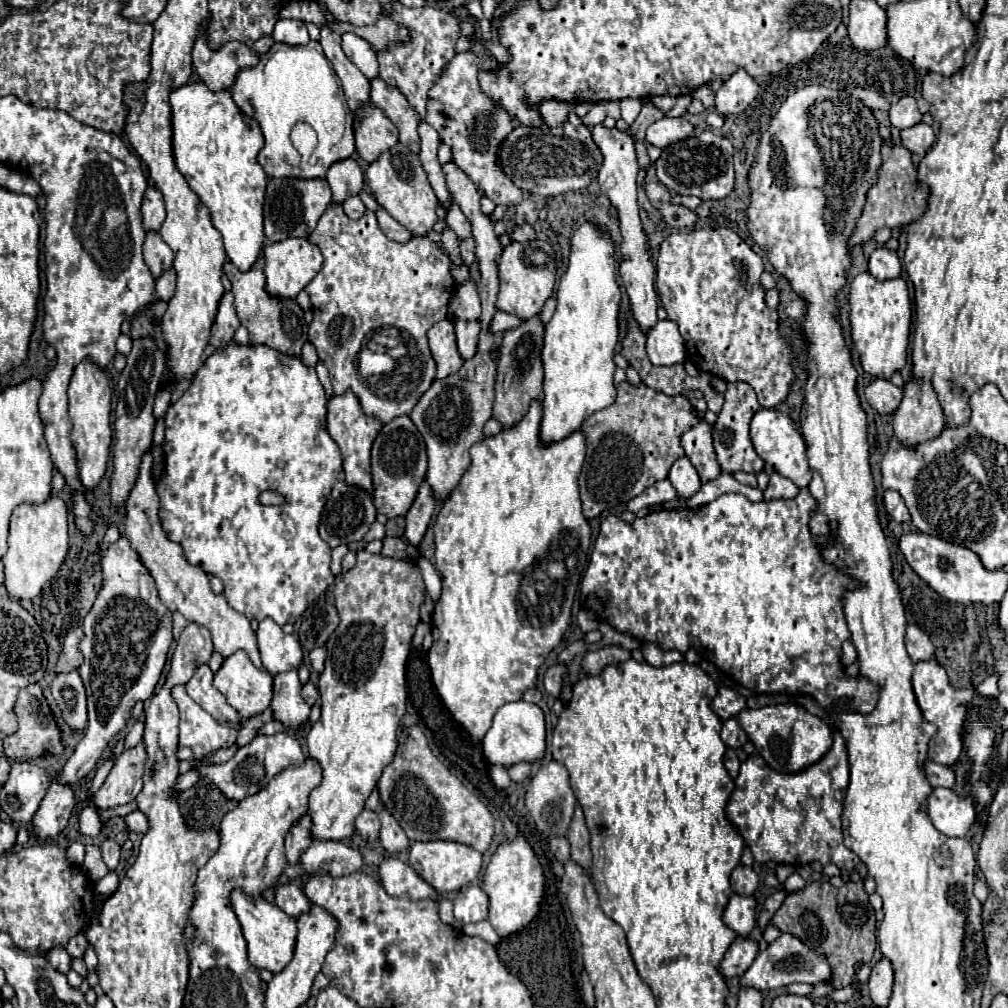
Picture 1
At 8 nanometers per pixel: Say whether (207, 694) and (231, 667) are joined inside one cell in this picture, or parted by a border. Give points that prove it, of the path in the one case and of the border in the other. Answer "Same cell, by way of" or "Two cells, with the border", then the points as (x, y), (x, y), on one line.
Two cells, with the border (214, 673), (213, 685), (224, 694), (228, 704), (236, 709), (242, 720)

